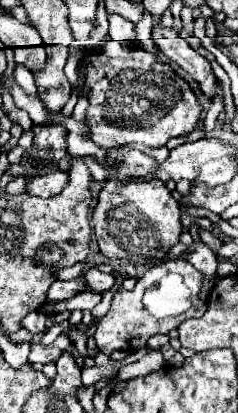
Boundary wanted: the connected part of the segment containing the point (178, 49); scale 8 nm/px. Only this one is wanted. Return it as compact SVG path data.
M155 19L151 35L157 41L163 55L167 55L173 63L177 63L183 71L187 71L193 79L201 83L201 91L207 97L215 95L215 75L205 57L201 57L195 49L191 49L183 37L175 35L173 29L165 29L161 25L161 19Z

